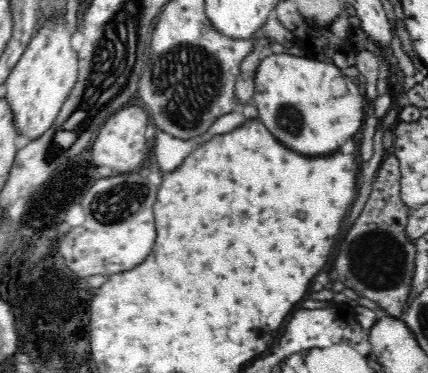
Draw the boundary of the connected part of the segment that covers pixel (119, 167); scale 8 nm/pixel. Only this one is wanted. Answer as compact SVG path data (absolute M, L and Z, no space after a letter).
M132 106L116 112L112 118L106 120L102 130L98 132L98 138L92 144L92 158L96 166L110 166L114 172L134 172L138 170L148 154L146 146L146 126L148 126L148 116L142 108Z

